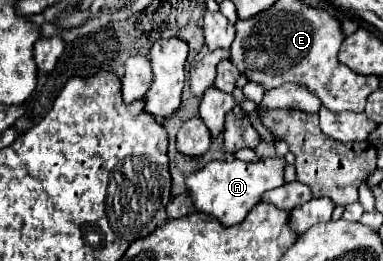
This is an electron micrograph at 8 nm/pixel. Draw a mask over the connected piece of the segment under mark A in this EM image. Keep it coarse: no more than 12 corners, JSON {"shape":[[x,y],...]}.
{"shape":[[212,161],[186,177],[196,211],[240,223],[284,185],[282,161]]}

